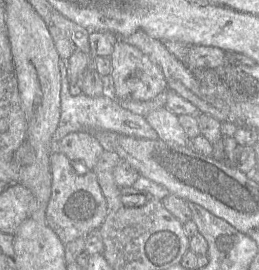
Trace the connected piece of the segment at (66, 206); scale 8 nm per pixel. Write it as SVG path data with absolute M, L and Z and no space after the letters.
M54 149L50 155L50 169L52 175L51 196L46 216L49 227L63 244L80 237L86 237L93 231L98 231L108 210L107 201L96 173L93 170L88 170L84 174L78 174L67 156L57 149Z

